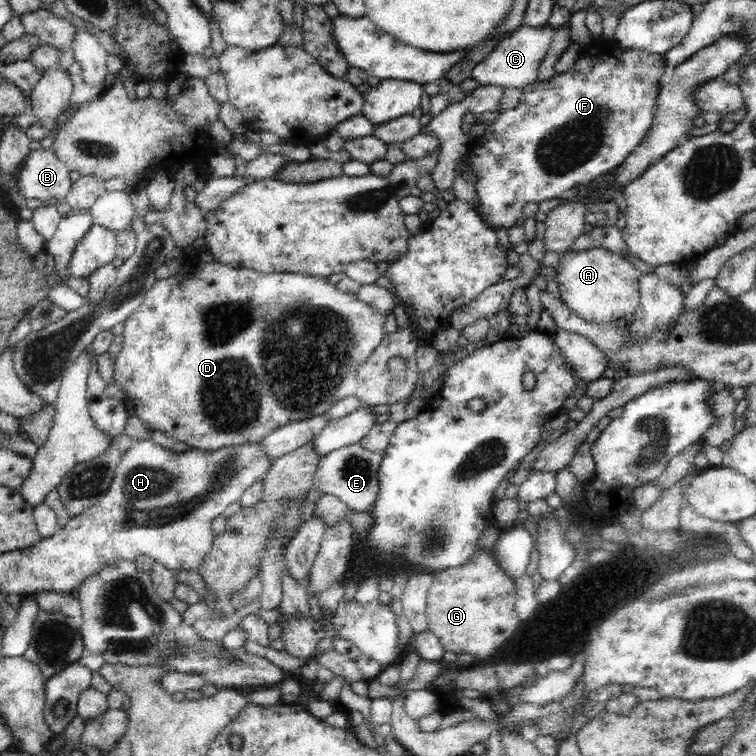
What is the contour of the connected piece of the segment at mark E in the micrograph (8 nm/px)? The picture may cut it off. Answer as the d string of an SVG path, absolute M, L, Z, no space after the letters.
M360 443L348 445L321 456L315 475L314 487L322 494L339 498L356 512L369 512L379 491L379 466L383 455L366 450Z

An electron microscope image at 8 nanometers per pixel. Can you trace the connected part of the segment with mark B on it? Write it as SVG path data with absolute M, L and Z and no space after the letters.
M52 148L31 150L17 172L19 194L27 199L64 199L72 186L69 172Z

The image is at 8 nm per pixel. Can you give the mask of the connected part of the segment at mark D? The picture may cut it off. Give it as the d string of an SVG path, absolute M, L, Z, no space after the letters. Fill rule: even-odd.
M191 260L175 276L157 279L146 292L141 306L124 322L124 343L117 352L114 364L114 382L125 396L131 416L146 422L150 432L160 431L186 443L192 449L215 451L216 449L258 443L280 426L292 421L306 420L326 413L336 402L357 394L357 370L360 364L374 352L385 338L386 314L371 308L357 294L347 294L330 284L327 278L272 272L263 274L250 268L232 267L220 262Z

